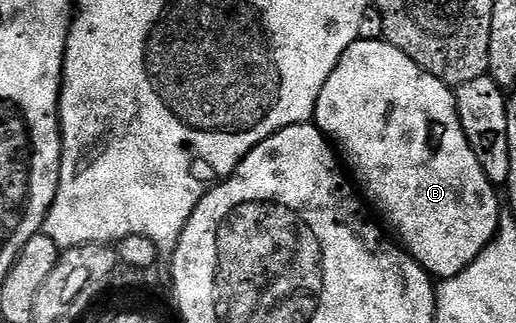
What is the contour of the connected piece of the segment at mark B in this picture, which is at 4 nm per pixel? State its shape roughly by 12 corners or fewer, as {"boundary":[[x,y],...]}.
{"boundary":[[344,50],[313,123],[431,277],[500,219],[451,85]]}

